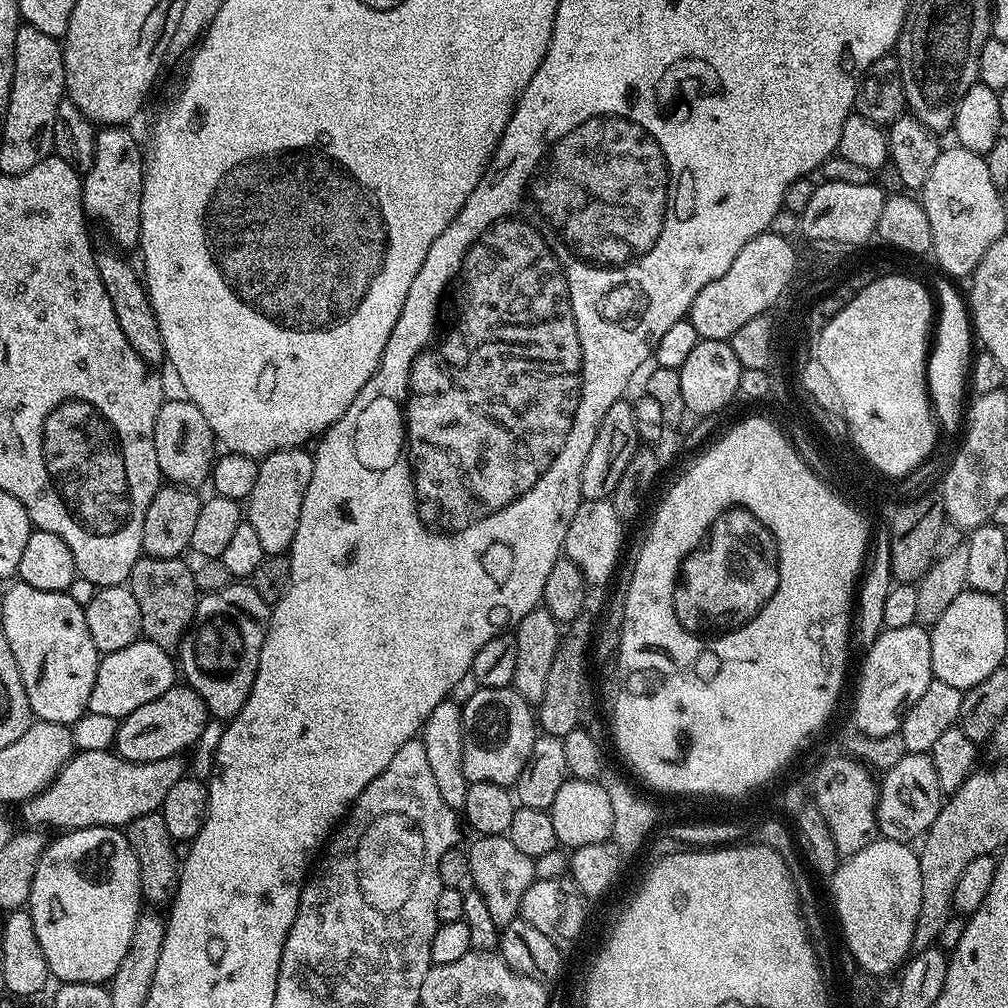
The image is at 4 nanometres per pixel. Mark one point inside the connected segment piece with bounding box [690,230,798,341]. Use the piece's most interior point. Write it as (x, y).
(722, 306)

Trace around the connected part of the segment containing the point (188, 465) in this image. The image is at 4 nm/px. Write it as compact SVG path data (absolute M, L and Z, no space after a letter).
M168 398L160 405L154 422L154 454L158 454L160 475L169 485L200 490L212 475L214 437L202 410L192 400L179 399Z

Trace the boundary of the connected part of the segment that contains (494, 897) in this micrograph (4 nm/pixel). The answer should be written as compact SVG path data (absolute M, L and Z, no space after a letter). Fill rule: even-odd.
M507 835L480 836L472 845L467 845L466 851L470 858L471 887L486 900L486 907L494 922L503 926L517 919L522 894L526 894L526 890L530 890L530 886L536 881L533 857L518 851Z

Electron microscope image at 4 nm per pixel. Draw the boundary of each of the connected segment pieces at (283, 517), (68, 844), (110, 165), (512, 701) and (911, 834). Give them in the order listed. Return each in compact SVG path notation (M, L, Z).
M307 447L287 448L271 452L258 466L258 479L246 501L246 523L254 526L265 556L283 556L291 549L294 534L298 530L298 518L302 514L302 498L306 498L306 486L310 486L310 474L314 474L313 453Z
M119 827L114 828L77 828L65 831L57 840L53 839L45 848L38 862L38 870L34 874L34 882L30 890L27 907L32 914L34 934L38 934L38 942L42 946L42 954L46 954L48 971L57 981L65 984L104 984L111 981L112 975L118 970L122 957L126 955L126 946L130 946L130 938L134 934L134 922L142 911L142 897L139 884L139 862L134 850L127 841L125 833Z
M104 126L96 133L94 162L88 172L83 173L84 215L89 221L97 220L112 235L116 244L135 249L140 242L140 211L142 210L142 190L146 175L146 152L140 149L136 136L124 126Z
M479 688L463 704L464 741L462 742L462 770L468 781L485 780L505 786L515 785L538 735L538 720L533 705L522 698L516 689Z
M909 752L894 767L883 773L878 784L876 798L876 822L883 839L897 840L903 844L923 837L928 827L938 818L942 793L938 786L938 770L934 768L931 755Z

